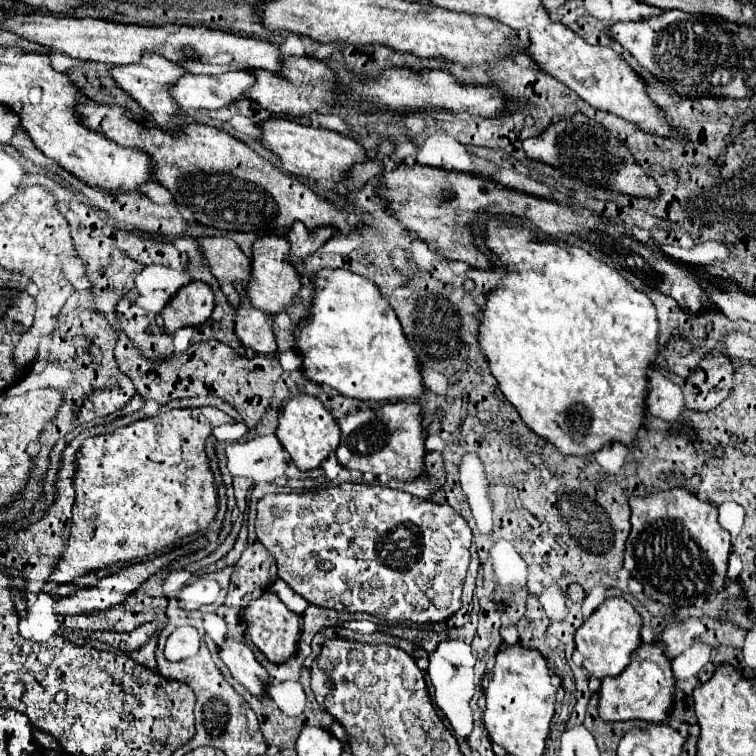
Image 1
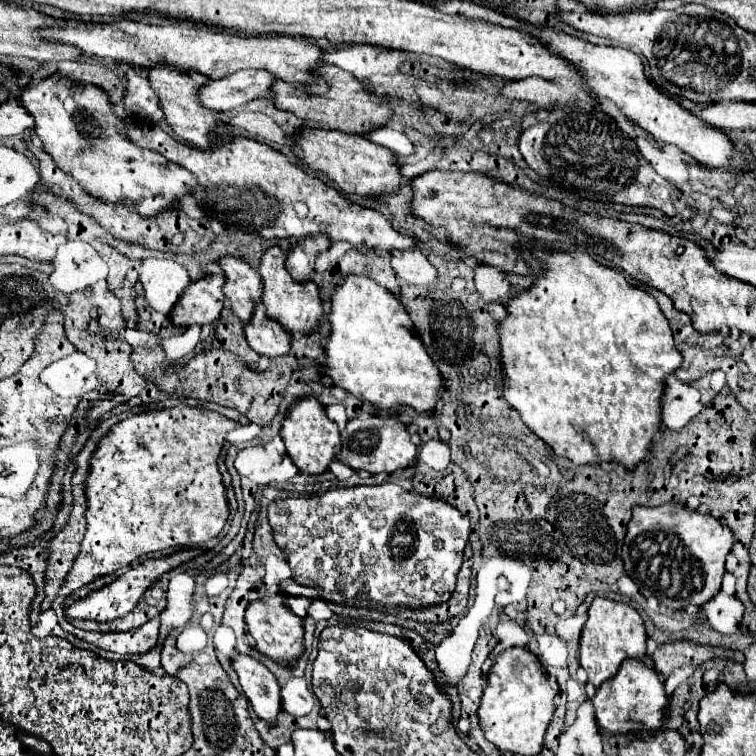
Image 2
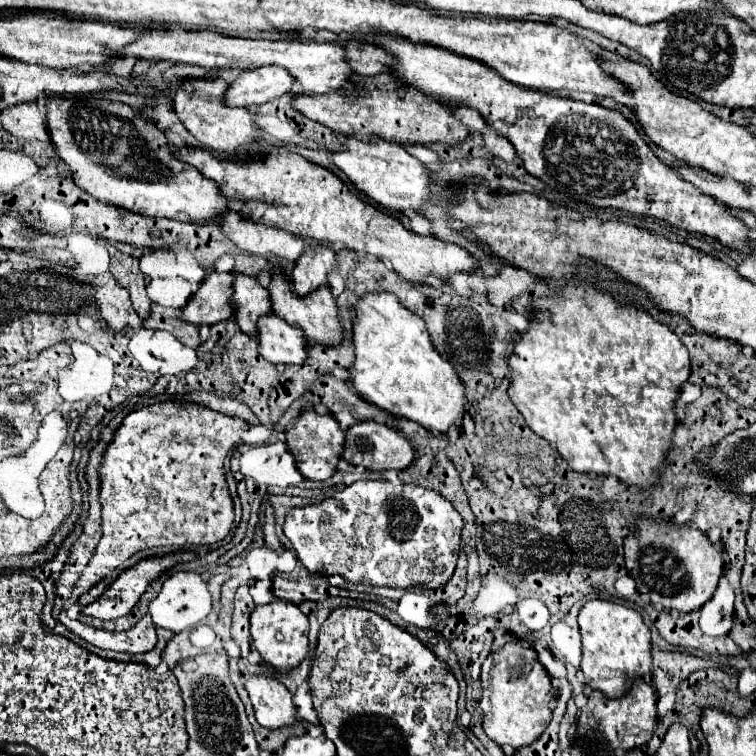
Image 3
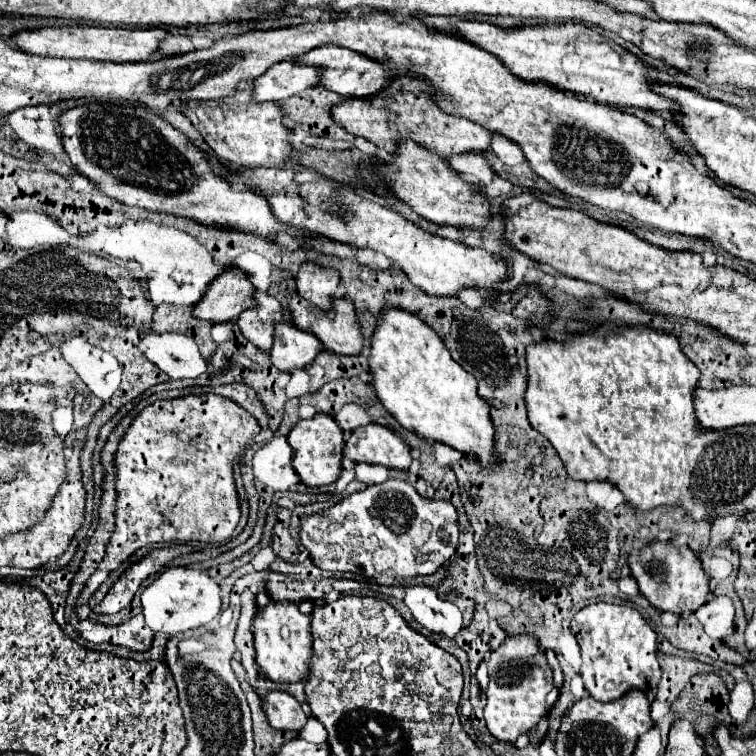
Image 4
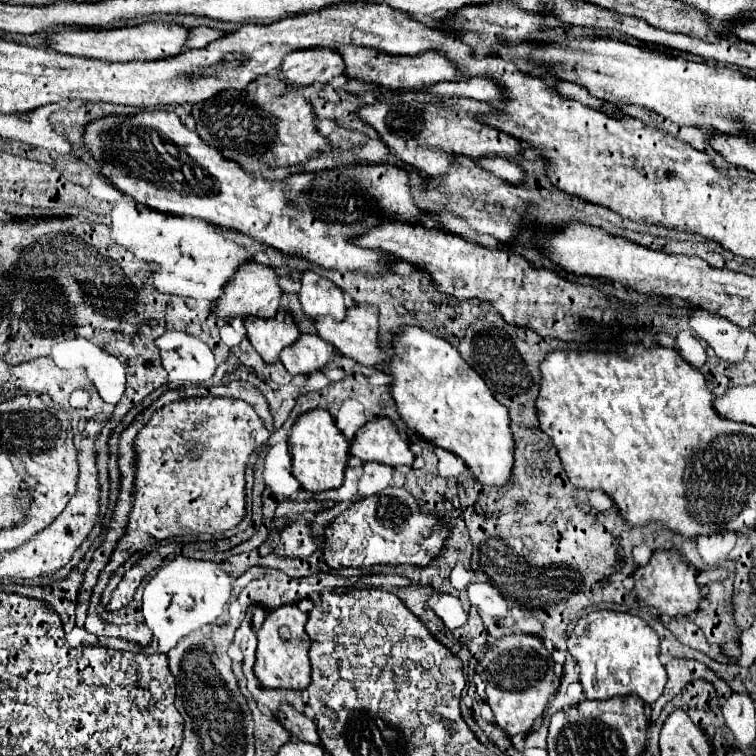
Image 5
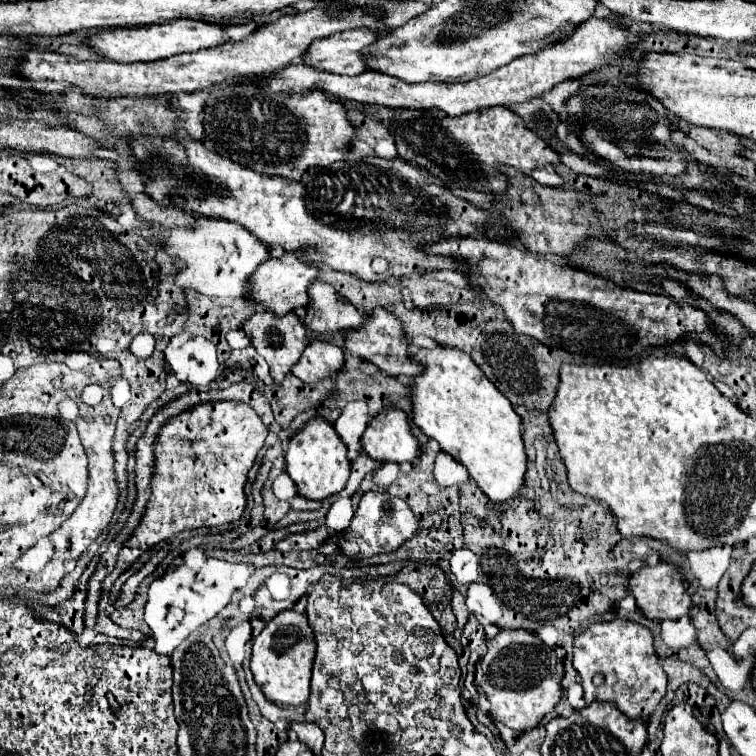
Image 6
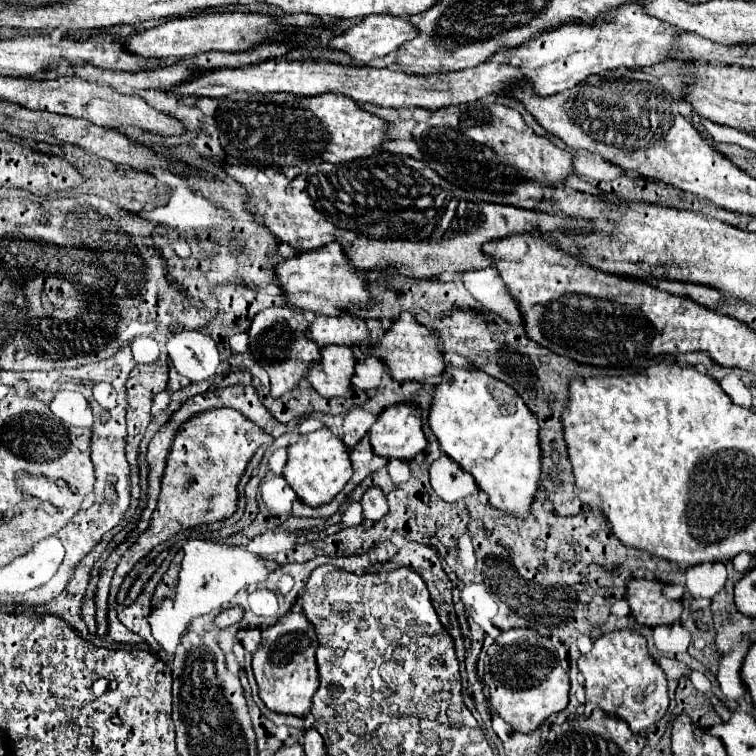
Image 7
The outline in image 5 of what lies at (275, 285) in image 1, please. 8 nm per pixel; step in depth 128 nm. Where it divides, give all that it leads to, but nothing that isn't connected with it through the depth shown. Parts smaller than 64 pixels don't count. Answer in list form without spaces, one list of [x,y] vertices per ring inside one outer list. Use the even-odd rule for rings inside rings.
[[[354,304],[348,308],[346,318],[342,322],[336,322],[330,316],[318,316],[314,320],[314,326],[318,330],[318,336],[328,340],[342,356],[348,356],[360,364],[376,366],[382,362],[382,350],[378,348],[378,310],[370,304]]]

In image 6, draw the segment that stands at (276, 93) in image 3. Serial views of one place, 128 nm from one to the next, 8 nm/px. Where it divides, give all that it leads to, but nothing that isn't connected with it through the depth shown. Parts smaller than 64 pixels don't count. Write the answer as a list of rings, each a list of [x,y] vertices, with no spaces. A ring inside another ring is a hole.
[[[358,28],[314,40],[304,52],[304,64],[322,72],[356,76],[366,70],[364,60],[360,60],[360,50],[368,48],[376,38],[366,28]]]

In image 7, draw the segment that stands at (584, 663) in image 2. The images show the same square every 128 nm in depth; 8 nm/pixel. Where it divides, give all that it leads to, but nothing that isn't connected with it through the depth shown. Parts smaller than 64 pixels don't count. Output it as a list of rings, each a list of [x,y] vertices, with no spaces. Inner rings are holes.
[[[612,630],[594,640],[588,654],[578,658],[578,670],[584,674],[586,688],[586,716],[594,708],[614,714],[628,722],[630,730],[644,734],[654,722],[658,722],[668,708],[666,676],[646,648],[646,638],[634,630]]]

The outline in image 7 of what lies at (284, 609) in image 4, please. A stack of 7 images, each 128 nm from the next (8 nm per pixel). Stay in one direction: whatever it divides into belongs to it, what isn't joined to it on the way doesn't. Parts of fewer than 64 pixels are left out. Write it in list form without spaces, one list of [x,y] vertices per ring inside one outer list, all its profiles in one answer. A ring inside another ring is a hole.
[[[288,612],[276,624],[262,630],[262,640],[252,656],[252,670],[262,702],[280,714],[306,716],[312,708],[312,696],[318,688],[316,672],[316,632],[304,614]]]

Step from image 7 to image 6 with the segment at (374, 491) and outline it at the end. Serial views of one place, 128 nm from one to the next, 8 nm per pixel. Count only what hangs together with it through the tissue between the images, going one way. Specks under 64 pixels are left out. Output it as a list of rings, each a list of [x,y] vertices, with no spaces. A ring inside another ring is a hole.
[[[366,492],[358,504],[358,510],[350,520],[350,526],[340,534],[338,548],[344,556],[352,560],[370,558],[376,554],[398,550],[404,542],[412,540],[416,532],[418,532],[418,520],[402,498],[392,496],[388,492]]]

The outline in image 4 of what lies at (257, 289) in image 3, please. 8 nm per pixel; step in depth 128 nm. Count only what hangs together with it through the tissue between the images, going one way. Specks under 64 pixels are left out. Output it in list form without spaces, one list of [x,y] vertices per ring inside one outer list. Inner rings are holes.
[[[254,292],[252,298],[256,300],[256,308],[244,310],[238,316],[238,326],[246,340],[256,344],[260,350],[268,352],[272,346],[272,330],[274,324],[282,320],[282,308],[276,298],[264,292]]]

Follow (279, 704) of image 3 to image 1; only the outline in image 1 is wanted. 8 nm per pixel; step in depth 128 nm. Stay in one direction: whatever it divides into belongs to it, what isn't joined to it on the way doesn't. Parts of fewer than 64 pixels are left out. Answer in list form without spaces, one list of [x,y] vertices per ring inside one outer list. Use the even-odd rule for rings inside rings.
[[[226,638],[220,646],[220,660],[228,666],[230,674],[242,684],[246,686],[254,696],[262,696],[266,692],[266,682],[268,682],[268,674],[264,670],[264,666],[260,666],[252,654],[252,650],[234,640],[234,638]]]

